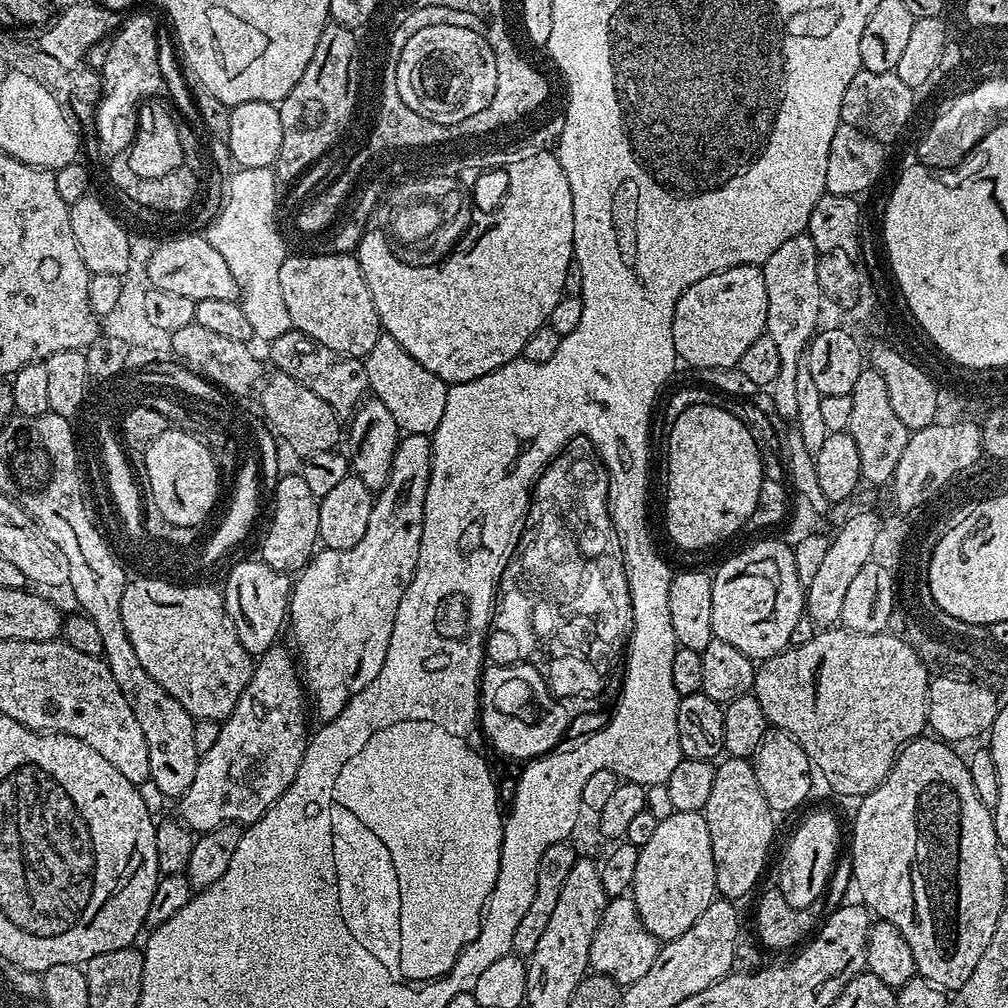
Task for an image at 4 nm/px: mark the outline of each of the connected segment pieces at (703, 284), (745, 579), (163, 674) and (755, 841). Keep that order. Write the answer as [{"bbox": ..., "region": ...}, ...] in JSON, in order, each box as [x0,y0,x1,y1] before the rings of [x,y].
[{"bbox":[674,264,766,368],"region":[[[739,264],[710,274],[678,298],[674,310],[674,346],[681,361],[702,368],[735,368],[742,354],[766,332],[766,282],[757,265]]]},{"bbox":[712,540,805,662],"region":[[[760,540],[749,546],[745,552],[732,556],[712,576],[714,590],[714,630],[713,637],[722,642],[730,642],[734,650],[740,650],[754,662],[763,662],[774,654],[783,652],[792,644],[794,626],[805,615],[805,585],[800,583],[798,570],[794,570],[793,545],[780,540]]]},{"bbox":[122,578,254,721],"region":[[[146,578],[125,583],[122,594],[122,622],[126,626],[126,634],[130,644],[134,646],[134,654],[138,654],[138,662],[142,668],[166,694],[170,694],[198,720],[224,721],[234,706],[238,706],[238,698],[246,690],[246,682],[250,682],[254,667],[253,657],[238,642],[238,630],[234,630],[234,622],[230,622],[230,614],[224,605],[224,597],[219,591],[207,588],[199,582],[186,584],[172,583],[169,580]]]},{"bbox":[704,758,774,902],"region":[[[724,758],[715,765],[716,773],[714,774],[714,787],[710,789],[710,799],[706,801],[704,807],[704,817],[706,818],[706,826],[710,826],[710,846],[714,850],[714,870],[716,871],[716,891],[723,899],[733,902],[740,902],[740,899],[755,886],[760,880],[760,875],[764,872],[764,867],[768,864],[768,851],[772,848],[772,819],[774,813],[769,808],[766,798],[762,794],[762,790],[758,786],[758,778],[754,774],[751,763],[744,758]]]}]

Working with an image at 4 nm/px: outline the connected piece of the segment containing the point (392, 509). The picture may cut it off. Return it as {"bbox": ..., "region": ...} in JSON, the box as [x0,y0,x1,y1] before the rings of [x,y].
{"bbox":[286,435,431,722],"region":[[[405,435],[394,454],[394,466],[386,486],[375,493],[370,523],[366,526],[366,534],[362,534],[362,542],[350,550],[324,548],[317,551],[295,577],[288,601],[286,632],[292,635],[291,647],[317,721],[327,722],[338,718],[346,702],[350,702],[354,694],[366,690],[366,686],[378,678],[382,662],[386,662],[386,646],[390,646],[390,634],[394,630],[394,614],[398,614],[402,594],[406,594],[406,586],[410,586],[410,578],[414,578],[414,570],[418,566],[426,486],[430,482],[431,469],[431,439],[428,436]]]}

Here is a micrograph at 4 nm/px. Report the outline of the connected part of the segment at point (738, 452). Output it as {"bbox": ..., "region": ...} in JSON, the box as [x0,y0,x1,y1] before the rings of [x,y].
{"bbox":[664,403,764,552],"region":[[[719,403],[690,406],[686,410],[682,410],[682,414],[670,424],[672,427],[670,434],[672,447],[668,450],[668,497],[664,500],[664,528],[668,531],[669,538],[678,547],[685,548],[688,552],[700,552],[703,548],[712,548],[715,544],[730,539],[735,532],[745,531],[749,518],[752,517],[758,506],[758,494],[762,490],[762,482],[764,481],[764,467],[760,461],[758,446],[754,442],[754,438],[750,438],[750,430],[746,430],[744,423],[738,418],[734,418],[734,414],[727,407],[720,407]]]}

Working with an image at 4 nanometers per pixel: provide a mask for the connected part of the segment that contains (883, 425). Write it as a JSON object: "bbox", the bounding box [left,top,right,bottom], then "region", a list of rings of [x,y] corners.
{"bbox":[847,366,910,485],"region":[[[870,366],[865,367],[862,374],[858,374],[858,382],[854,382],[851,398],[852,409],[847,432],[858,446],[860,479],[865,485],[887,485],[896,472],[898,458],[902,458],[902,450],[906,450],[910,430],[902,426],[902,422],[898,422],[890,407],[890,397],[886,395],[886,382],[882,382],[882,374],[878,374]]]}

